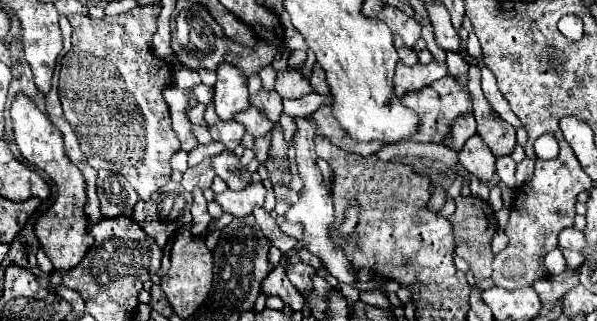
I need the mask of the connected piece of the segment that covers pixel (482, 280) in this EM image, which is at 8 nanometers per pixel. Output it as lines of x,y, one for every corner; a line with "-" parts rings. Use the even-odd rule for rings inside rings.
458,196
456,198
456,212
448,220
450,220
454,232
456,254
470,264
474,280
476,280
476,286
480,290
492,288
494,286
494,280
492,280
494,252
490,250
490,244
492,244
492,238
494,238
496,228
498,228
492,206
486,200
476,198
476,196

